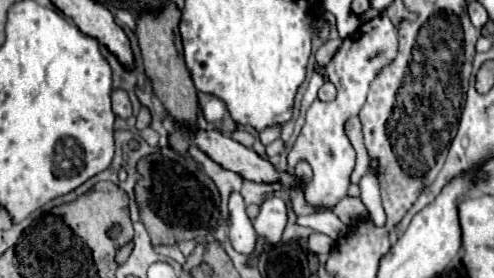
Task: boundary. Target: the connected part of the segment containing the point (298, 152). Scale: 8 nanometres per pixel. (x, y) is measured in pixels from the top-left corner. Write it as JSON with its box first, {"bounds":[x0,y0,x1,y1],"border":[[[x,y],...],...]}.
{"bounds":[287,40,373,210],"border":[[[343,40],[329,66],[325,66],[323,76],[337,86],[337,98],[333,102],[311,104],[311,108],[307,110],[305,126],[287,154],[287,164],[295,166],[299,160],[309,162],[309,166],[313,168],[313,178],[305,188],[305,198],[313,206],[323,206],[325,210],[331,210],[347,194],[347,188],[351,184],[349,176],[355,168],[355,150],[347,138],[345,122],[351,116],[359,114],[361,106],[365,104],[365,96],[373,76],[357,74],[357,40]]]}

